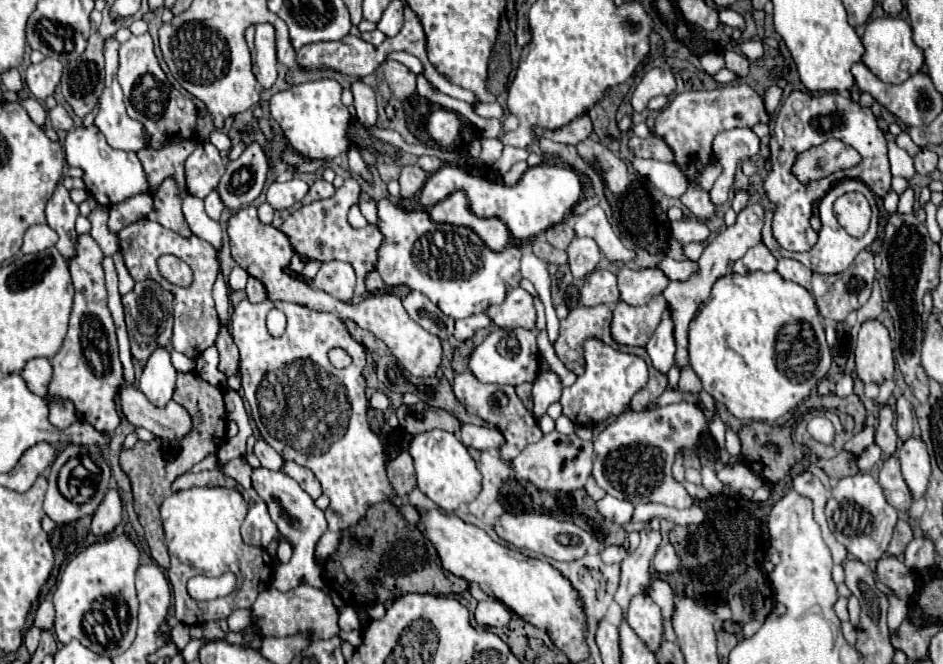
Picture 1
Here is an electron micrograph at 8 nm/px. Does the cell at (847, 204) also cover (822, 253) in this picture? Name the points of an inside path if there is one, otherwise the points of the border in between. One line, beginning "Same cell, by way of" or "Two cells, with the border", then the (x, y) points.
Two cells, with the border (856, 234), (849, 234), (838, 223), (833, 206), (836, 199), (846, 193), (860, 192), (866, 197)

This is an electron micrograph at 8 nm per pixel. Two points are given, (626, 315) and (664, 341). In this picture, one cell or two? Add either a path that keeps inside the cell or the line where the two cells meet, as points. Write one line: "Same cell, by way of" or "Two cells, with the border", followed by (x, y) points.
Two cells, with the border (646, 348), (654, 331), (656, 331), (661, 323), (665, 308), (668, 307)

